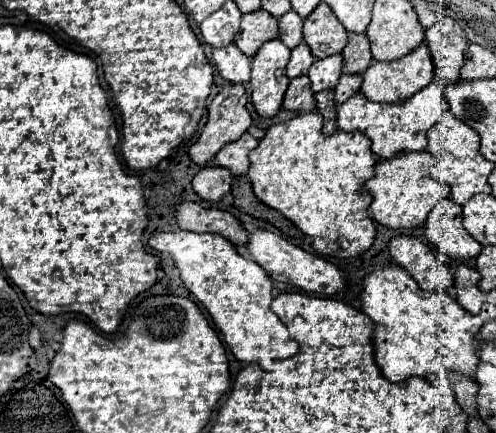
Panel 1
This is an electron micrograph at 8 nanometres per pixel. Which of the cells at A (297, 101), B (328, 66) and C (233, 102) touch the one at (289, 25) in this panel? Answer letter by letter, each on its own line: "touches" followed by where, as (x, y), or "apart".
A: apart
B: apart
C: apart

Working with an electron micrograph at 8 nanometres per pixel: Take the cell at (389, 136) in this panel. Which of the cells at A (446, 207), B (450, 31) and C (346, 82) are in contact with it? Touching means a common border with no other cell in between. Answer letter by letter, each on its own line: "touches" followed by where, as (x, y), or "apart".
A: apart
B: touches (441, 79)
C: touches (348, 99)

